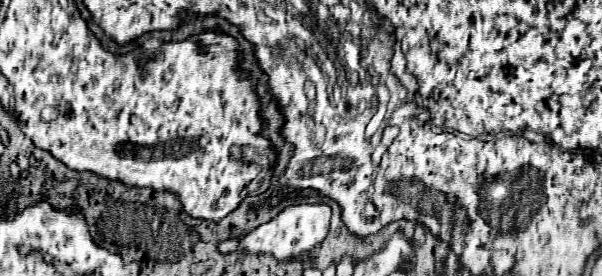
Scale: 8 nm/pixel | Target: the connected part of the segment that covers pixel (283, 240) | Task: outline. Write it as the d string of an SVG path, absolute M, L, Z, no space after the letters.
M315 202L315 204L291 204L283 208L273 220L257 226L249 234L241 238L229 238L219 242L219 250L223 254L235 252L235 250L247 250L247 252L265 252L273 254L277 260L289 260L297 258L301 252L309 252L315 244L321 244L327 236L329 230L329 220L331 220L331 208L325 202Z

